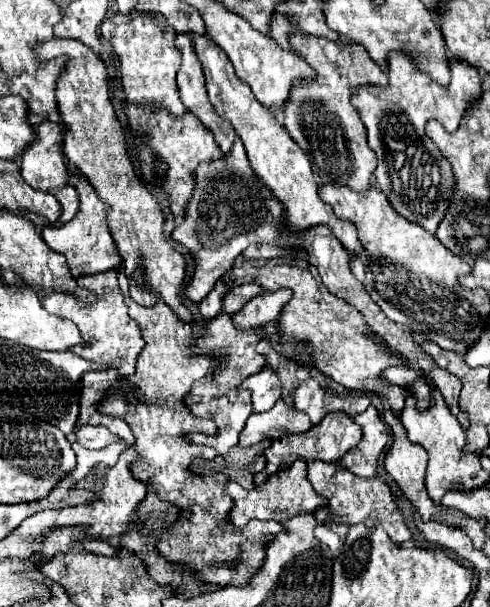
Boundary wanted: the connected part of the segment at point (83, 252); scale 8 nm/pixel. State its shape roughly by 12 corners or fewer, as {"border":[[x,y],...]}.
{"border":[[76,171],[80,197],[66,225],[42,239],[66,257],[74,279],[118,269],[106,205]]}

